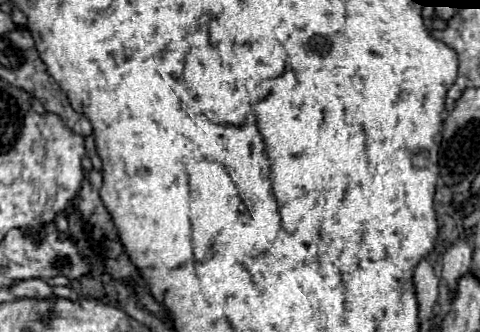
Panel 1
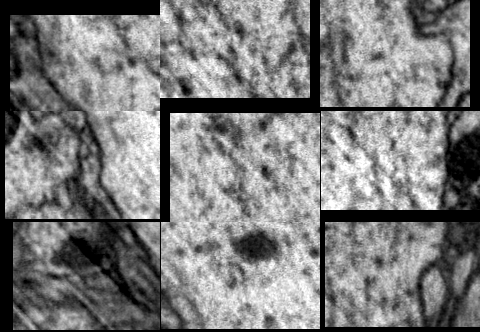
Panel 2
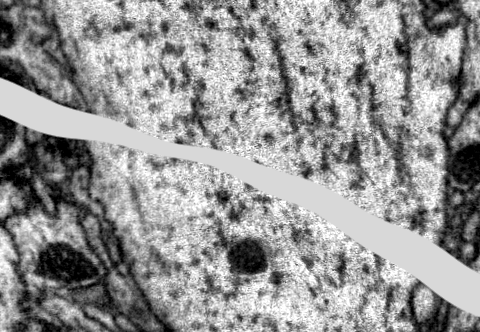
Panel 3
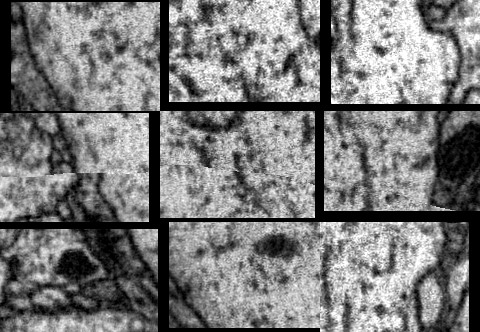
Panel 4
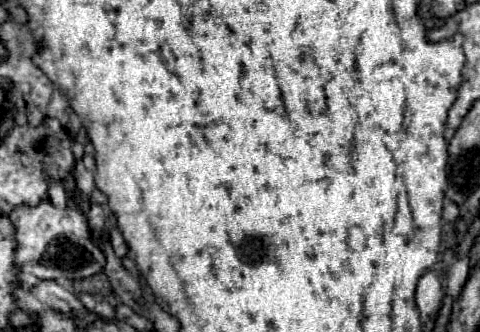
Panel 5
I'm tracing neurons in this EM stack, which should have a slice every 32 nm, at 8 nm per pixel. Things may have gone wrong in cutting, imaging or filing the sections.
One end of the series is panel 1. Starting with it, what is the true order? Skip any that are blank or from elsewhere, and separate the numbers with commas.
1, 4, 2, 5, 3

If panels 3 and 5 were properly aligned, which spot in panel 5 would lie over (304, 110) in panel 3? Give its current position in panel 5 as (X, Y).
(300, 119)

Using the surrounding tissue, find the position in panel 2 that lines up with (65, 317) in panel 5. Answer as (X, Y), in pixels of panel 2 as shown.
(78, 315)

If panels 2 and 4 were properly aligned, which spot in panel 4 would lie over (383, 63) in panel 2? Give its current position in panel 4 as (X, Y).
(390, 60)

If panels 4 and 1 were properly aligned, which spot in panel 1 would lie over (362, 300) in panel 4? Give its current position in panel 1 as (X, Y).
(359, 284)

